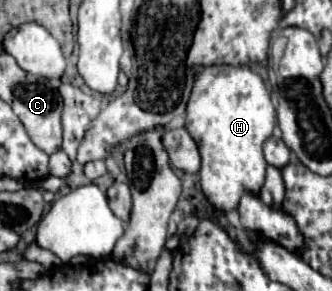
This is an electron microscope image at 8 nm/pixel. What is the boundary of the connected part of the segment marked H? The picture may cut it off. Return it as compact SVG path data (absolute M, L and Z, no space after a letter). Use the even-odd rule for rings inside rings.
M213 65L197 75L187 103L185 129L199 147L201 191L215 209L225 213L239 205L243 193L259 195L267 169L263 143L271 137L273 127L275 109L269 91L247 65Z

